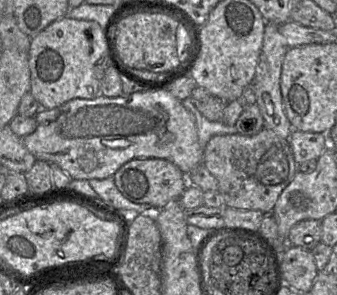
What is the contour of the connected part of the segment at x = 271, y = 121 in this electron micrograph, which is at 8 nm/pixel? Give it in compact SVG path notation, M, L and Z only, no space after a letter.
M273 23L265 25L262 49L252 82L252 92L254 93L254 103L263 117L264 128L272 130L281 138L289 139L293 129L285 114L280 90L282 64L289 48L284 37L279 33L278 26Z

